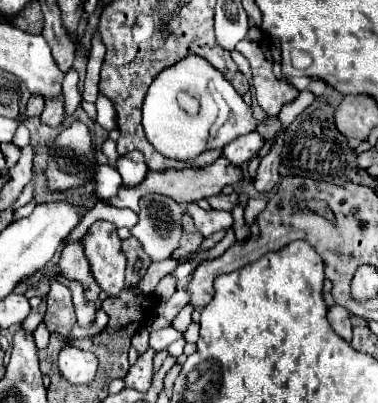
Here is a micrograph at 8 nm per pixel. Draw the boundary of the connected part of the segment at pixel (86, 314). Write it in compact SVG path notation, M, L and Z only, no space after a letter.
M59 275L52 276L50 281L55 279L63 283L63 285L67 285L67 287L71 289L73 307L75 307L75 313L77 313L77 323L79 323L81 327L91 325L91 323L93 323L93 319L95 319L95 311L97 311L97 307L95 307L95 303L91 303L91 301L87 301L87 299L83 297L83 287L81 287L81 285L77 285L77 281L69 281Z

